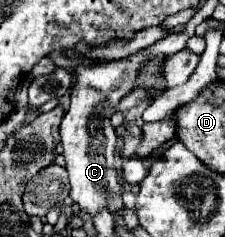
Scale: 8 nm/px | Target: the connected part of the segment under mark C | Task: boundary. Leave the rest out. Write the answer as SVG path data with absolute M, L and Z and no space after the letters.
M189 22L183 32L169 34L163 40L157 40L155 44L131 56L107 62L85 62L75 68L77 82L71 90L71 106L61 122L61 142L63 142L63 156L67 162L65 168L69 172L71 182L69 196L89 216L95 216L101 210L105 210L111 198L121 198L125 194L125 188L115 170L117 132L111 126L111 114L115 114L121 98L125 98L135 88L135 82L145 64L159 54L175 54L183 50L187 38L193 34L193 28L195 22Z

